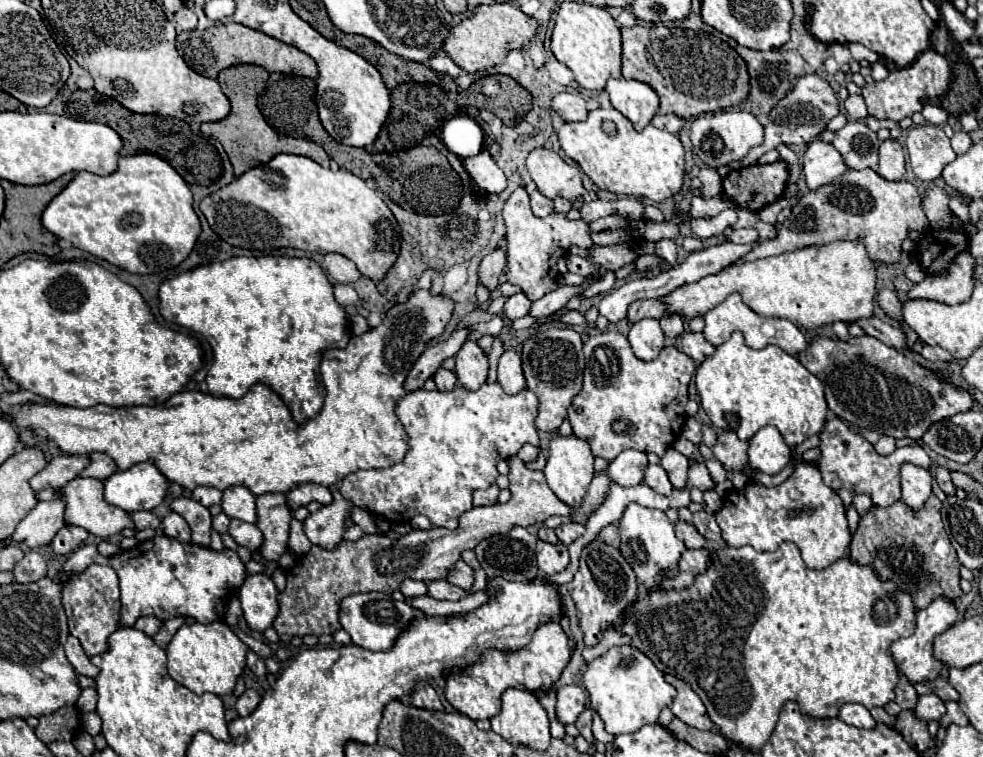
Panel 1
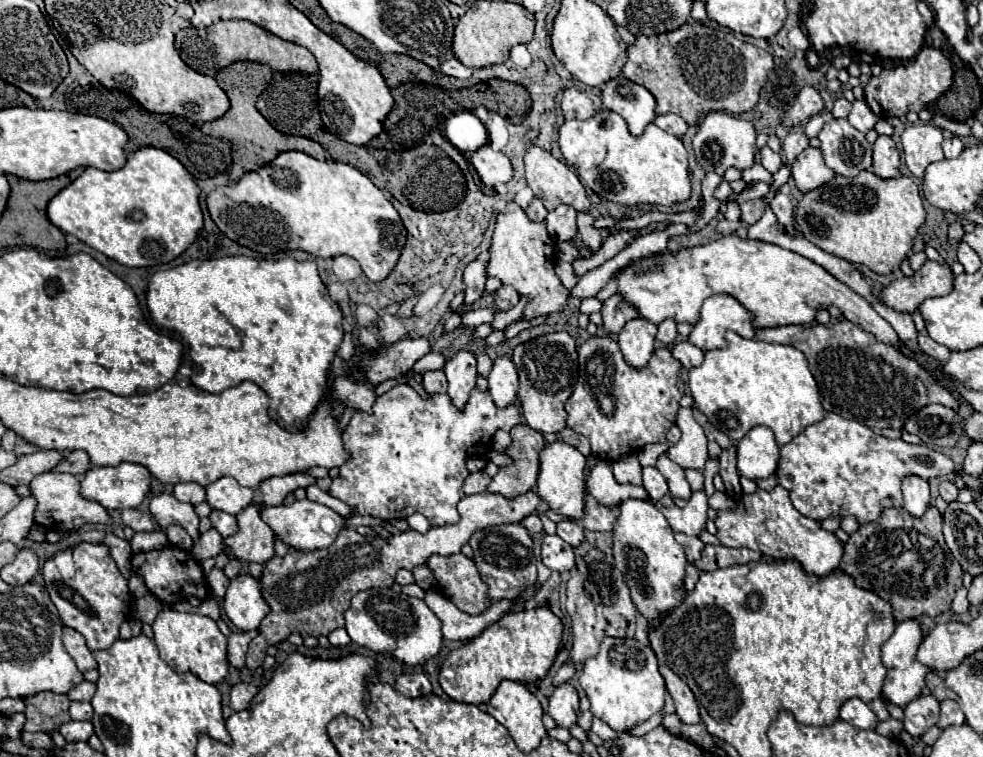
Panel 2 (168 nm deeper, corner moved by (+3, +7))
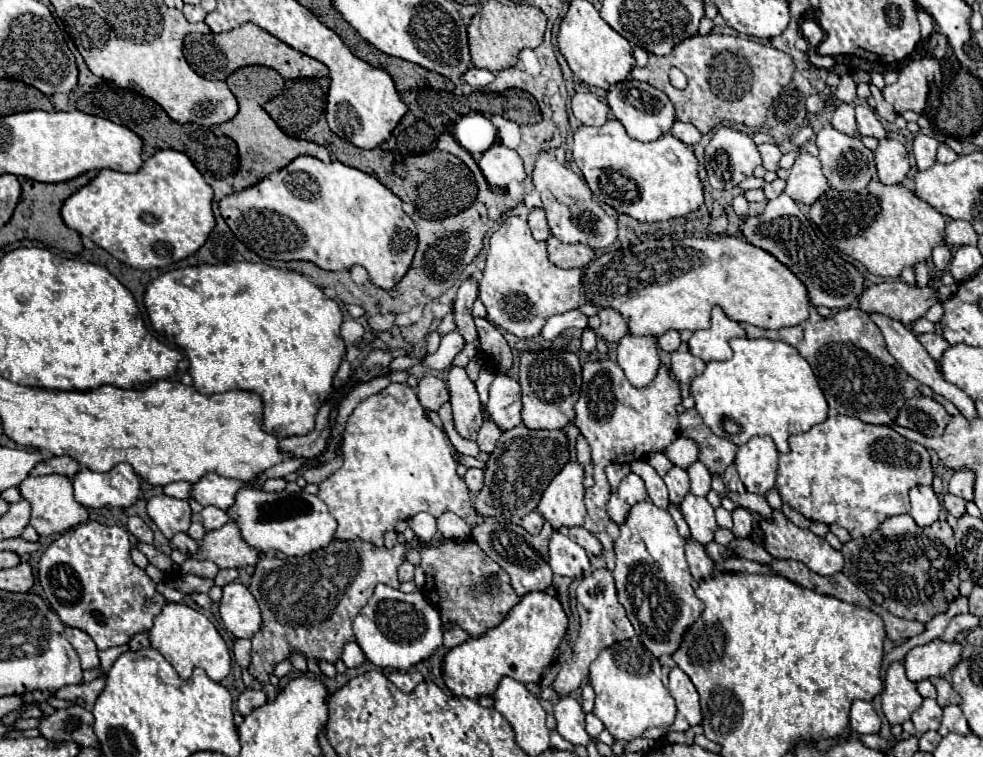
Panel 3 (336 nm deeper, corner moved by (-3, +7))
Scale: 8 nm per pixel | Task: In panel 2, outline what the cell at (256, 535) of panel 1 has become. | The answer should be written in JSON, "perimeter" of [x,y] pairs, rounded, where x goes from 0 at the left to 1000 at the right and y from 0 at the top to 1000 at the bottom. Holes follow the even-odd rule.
{"perimeter":[[[217,672],[213,678],[213,686],[215,686],[215,694],[217,699],[221,699],[227,709],[235,707],[235,701],[239,701],[239,683],[229,678],[229,675],[223,675],[223,672]]]}

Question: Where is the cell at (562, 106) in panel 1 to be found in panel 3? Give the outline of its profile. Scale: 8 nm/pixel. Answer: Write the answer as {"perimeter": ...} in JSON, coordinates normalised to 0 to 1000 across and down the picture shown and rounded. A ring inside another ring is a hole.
{"perimeter":[[[585,123],[581,144],[593,165],[613,165],[617,160],[617,139],[603,123]]]}

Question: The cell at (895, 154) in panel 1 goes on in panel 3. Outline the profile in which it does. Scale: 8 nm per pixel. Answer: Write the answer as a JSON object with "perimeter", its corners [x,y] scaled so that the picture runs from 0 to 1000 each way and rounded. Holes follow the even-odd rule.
{"perimeter":[[[896,184],[890,199],[894,239],[900,244],[917,242],[925,229],[923,197],[910,184]]]}

